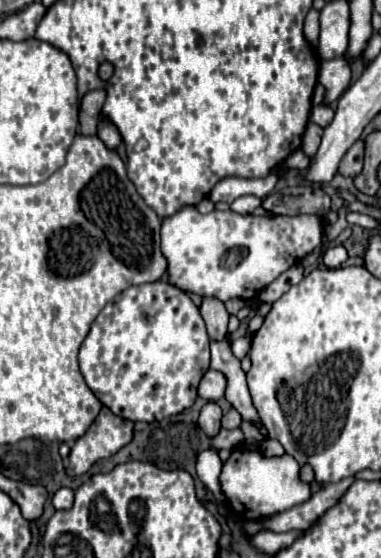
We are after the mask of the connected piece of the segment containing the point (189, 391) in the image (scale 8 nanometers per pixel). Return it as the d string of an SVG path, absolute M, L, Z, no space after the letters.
M158 280L152 284L130 286L110 300L92 322L88 336L80 346L78 360L88 388L108 410L130 422L152 422L178 414L194 404L198 382L208 370L208 342L210 338L198 306L186 292Z

